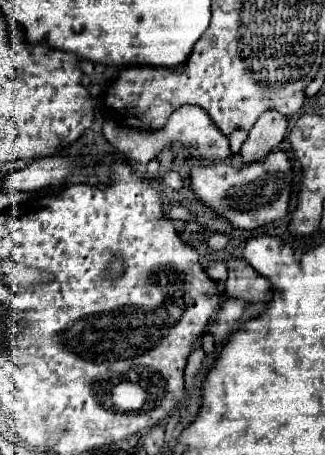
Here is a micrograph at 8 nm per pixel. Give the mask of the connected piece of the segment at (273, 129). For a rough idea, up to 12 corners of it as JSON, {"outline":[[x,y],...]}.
{"outline":[[264,111],[240,149],[244,163],[262,159],[284,139],[288,117]]}

